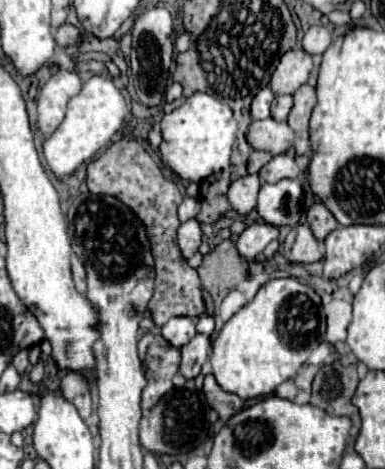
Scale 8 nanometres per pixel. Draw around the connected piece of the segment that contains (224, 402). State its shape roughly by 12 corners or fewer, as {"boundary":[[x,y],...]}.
{"boundary":[[213,374],[205,376],[207,404],[227,422],[243,408],[237,394],[219,388]]}

